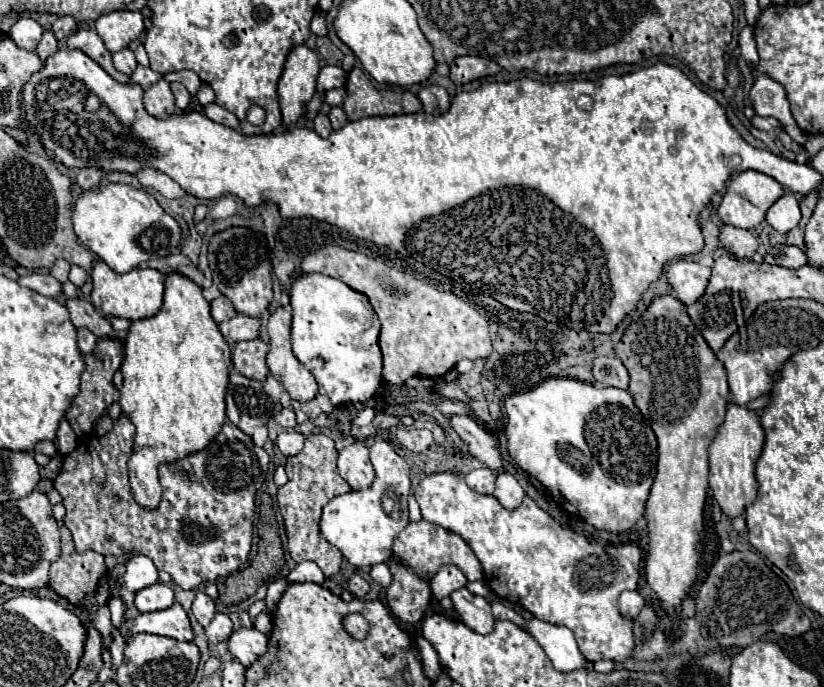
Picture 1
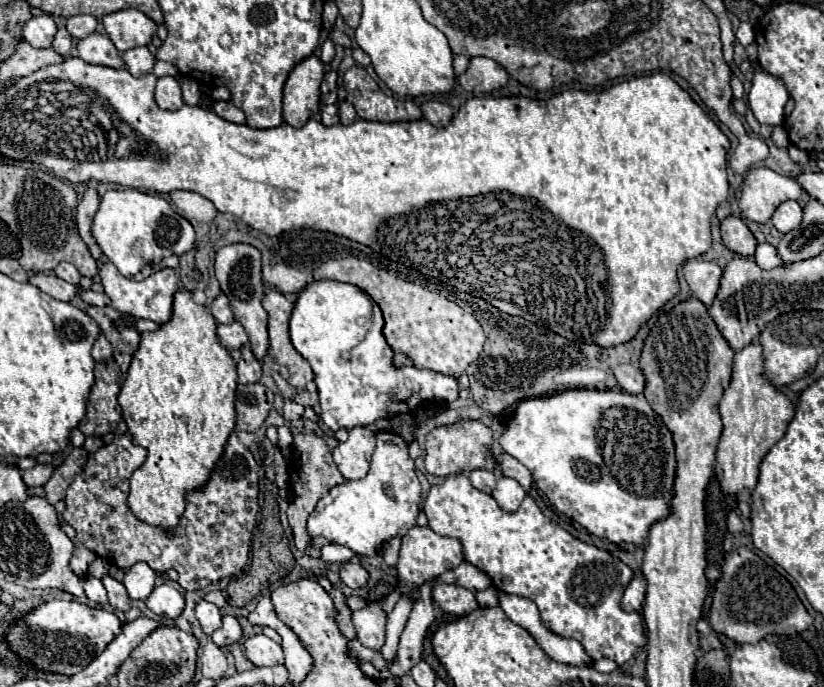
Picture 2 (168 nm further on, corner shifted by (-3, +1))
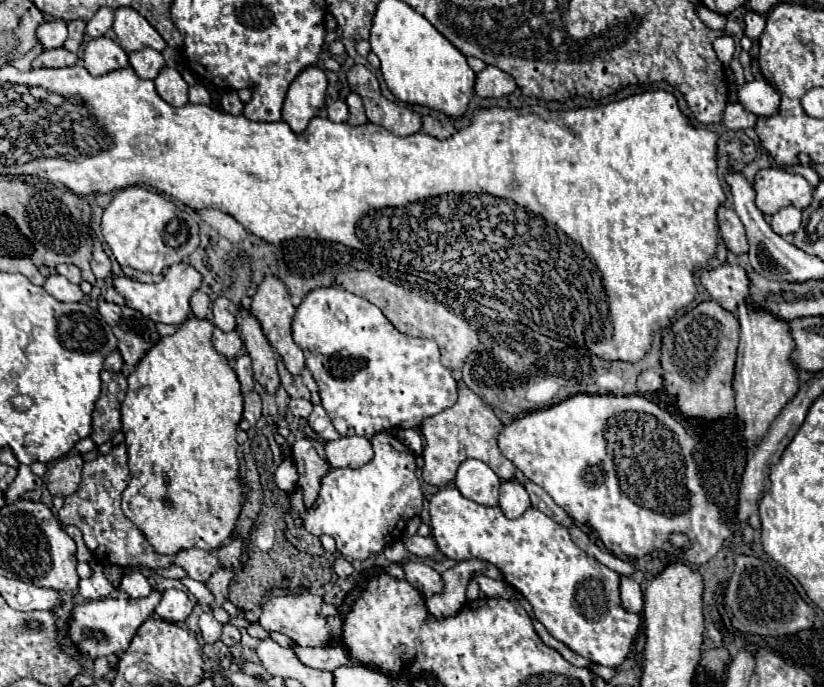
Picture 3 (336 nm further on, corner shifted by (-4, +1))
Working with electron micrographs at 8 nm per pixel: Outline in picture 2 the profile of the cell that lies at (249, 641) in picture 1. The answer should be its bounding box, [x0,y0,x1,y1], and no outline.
[244,635,284,667]

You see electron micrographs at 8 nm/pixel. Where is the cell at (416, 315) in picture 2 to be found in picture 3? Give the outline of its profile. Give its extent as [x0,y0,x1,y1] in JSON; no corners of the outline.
[335,271,479,371]

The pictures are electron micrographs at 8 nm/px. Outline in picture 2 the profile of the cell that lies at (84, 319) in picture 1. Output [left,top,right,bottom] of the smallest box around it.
[86,305,140,375]

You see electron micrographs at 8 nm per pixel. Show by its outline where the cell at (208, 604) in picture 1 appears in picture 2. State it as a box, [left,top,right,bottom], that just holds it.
[196,599,222,635]

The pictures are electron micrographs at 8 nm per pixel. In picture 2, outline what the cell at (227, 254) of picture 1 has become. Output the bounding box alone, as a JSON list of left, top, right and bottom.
[216,245,268,361]

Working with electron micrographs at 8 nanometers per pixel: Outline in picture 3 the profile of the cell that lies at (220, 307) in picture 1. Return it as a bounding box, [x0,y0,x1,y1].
[213,297,235,331]

